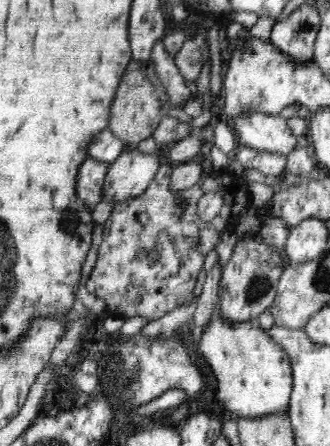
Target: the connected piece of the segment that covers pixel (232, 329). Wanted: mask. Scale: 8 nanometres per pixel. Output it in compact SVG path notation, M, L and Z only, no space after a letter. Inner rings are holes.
M219 314L203 328L199 337L199 350L217 379L219 399L228 411L239 418L269 418L289 411L293 389L289 355L257 321L229 325Z

